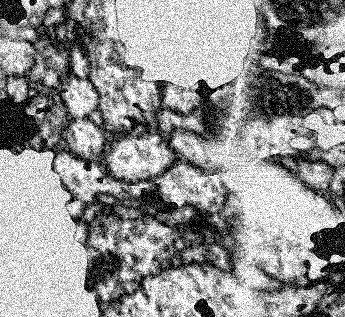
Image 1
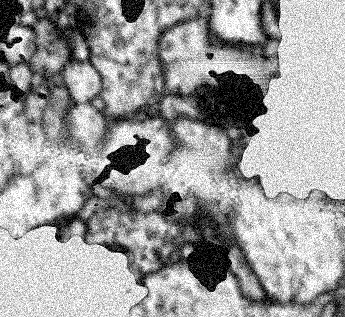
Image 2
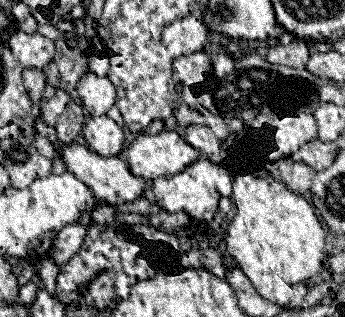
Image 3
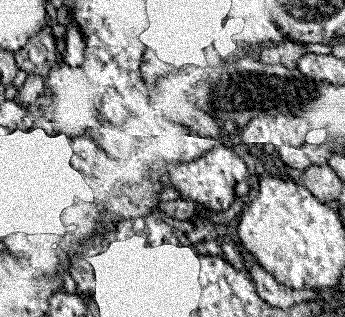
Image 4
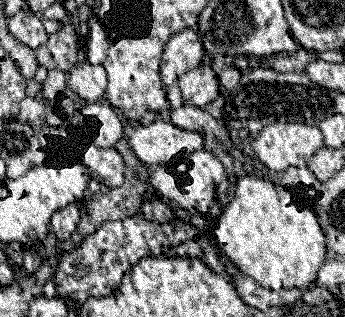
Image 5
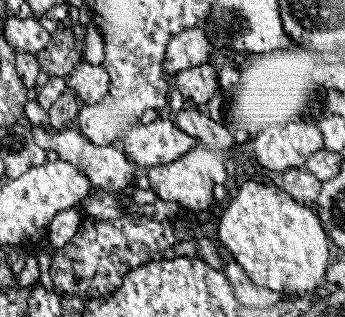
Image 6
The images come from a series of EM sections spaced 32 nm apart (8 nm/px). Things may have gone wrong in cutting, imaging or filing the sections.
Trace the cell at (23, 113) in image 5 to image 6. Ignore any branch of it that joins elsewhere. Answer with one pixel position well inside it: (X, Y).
(33, 112)

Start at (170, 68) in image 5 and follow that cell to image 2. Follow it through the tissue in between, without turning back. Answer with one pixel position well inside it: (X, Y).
(186, 41)

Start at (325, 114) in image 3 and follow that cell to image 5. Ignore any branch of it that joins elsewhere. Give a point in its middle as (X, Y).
(338, 130)

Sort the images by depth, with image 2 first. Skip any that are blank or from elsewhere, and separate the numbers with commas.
2, 1, 3, 6, 4, 5

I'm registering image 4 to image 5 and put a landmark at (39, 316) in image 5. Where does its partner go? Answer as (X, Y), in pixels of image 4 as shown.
(60, 314)

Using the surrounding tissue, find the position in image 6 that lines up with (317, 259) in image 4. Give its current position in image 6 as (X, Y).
(295, 261)

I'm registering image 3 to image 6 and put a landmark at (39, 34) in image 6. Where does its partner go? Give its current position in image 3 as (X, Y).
(45, 45)

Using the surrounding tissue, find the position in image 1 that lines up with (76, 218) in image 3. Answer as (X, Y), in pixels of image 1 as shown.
(81, 213)

